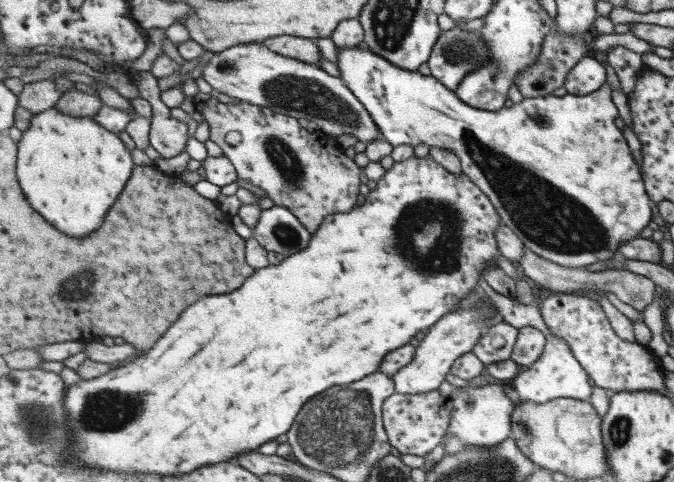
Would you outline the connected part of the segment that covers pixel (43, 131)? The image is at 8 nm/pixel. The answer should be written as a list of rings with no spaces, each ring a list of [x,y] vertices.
[[[57,108],[35,115],[31,127],[22,133],[19,141],[17,178],[27,200],[33,202],[35,210],[41,210],[41,216],[47,222],[71,238],[85,238],[101,228],[105,216],[119,200],[135,168],[131,150],[125,148],[117,134],[100,126],[93,117],[65,115]]]

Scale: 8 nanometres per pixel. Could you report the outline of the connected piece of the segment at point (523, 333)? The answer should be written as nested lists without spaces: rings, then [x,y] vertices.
[[[533,326],[521,327],[512,358],[523,368],[530,367],[543,355],[546,346],[545,332],[537,330]]]

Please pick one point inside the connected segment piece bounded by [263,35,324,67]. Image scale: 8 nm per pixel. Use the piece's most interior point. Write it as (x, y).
(306, 50)

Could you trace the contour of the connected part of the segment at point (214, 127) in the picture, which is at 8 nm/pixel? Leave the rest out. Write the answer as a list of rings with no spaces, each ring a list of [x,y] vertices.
[[[213,94],[210,99],[201,101],[198,105],[201,108],[200,114],[211,128],[211,138],[222,150],[224,155],[236,166],[238,176],[241,180],[247,180],[254,186],[261,188],[267,196],[273,200],[273,202],[279,206],[288,208],[312,233],[316,233],[317,229],[321,228],[321,223],[325,221],[325,217],[332,216],[333,212],[349,212],[355,208],[357,200],[359,200],[359,188],[361,188],[361,167],[355,164],[353,158],[345,156],[345,151],[339,147],[335,137],[329,135],[319,136],[319,134],[309,133],[309,130],[305,130],[297,118],[287,116],[279,112],[275,112],[273,108],[257,106],[249,102],[239,101],[238,104],[234,104],[231,100]]]

